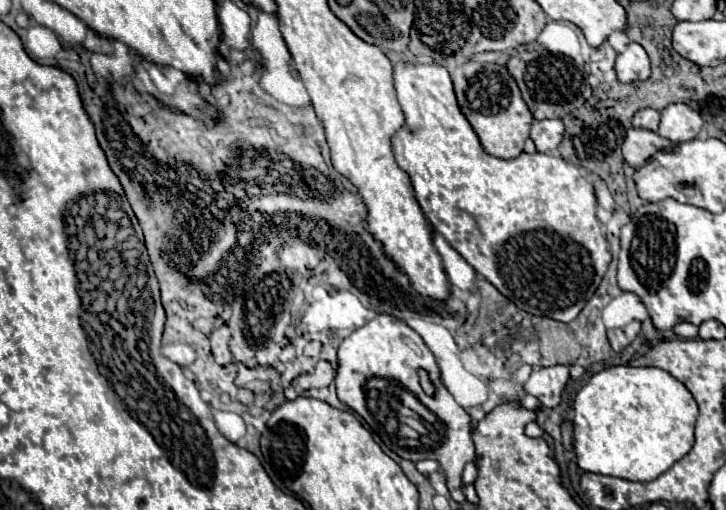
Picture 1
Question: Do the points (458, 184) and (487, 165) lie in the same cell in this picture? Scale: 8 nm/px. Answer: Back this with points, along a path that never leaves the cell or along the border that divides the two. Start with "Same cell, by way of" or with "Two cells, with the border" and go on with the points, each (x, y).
Same cell, by way of (474, 176)

